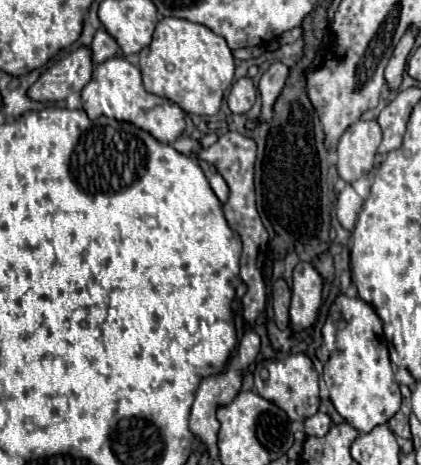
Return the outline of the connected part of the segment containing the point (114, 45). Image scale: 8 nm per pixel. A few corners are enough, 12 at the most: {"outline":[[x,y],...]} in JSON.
{"outline":[[104,28],[96,32],[92,60],[96,64],[120,52],[118,42]]}

